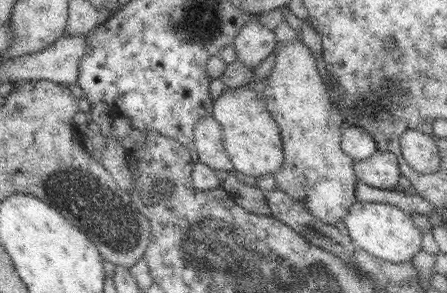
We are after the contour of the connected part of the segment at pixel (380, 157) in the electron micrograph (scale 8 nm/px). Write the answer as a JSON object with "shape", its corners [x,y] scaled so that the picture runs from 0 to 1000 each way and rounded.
{"shape":[[[843,509],[814,546],[790,549],[794,597],[803,618],[852,645],[893,642],[897,594],[888,532],[879,519]]]}

